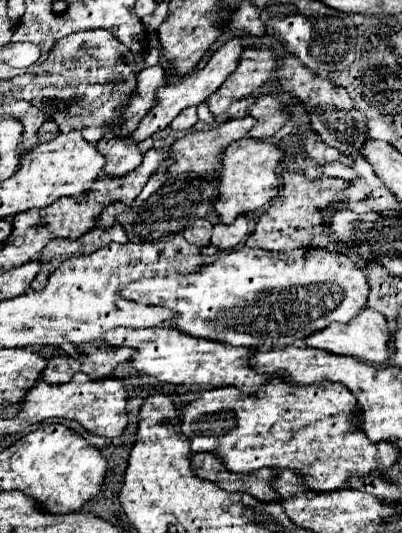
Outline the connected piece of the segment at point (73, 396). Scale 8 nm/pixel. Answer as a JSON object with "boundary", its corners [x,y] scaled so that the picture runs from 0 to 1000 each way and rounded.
{"boundary":[[[201,700],[162,722],[122,722],[97,715],[57,749],[57,771],[47,782],[67,794],[107,794],[112,786],[192,786],[216,809],[261,816],[261,820],[301,820],[316,805],[318,741],[303,711],[264,709],[256,715],[216,711]]]}

